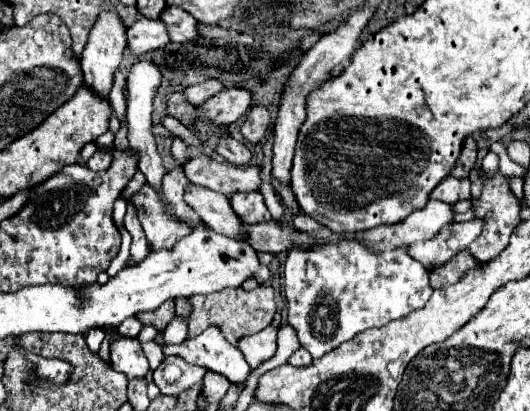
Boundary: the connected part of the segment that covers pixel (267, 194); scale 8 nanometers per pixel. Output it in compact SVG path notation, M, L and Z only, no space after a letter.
M270 136L270 138L268 138L268 142L264 144L264 162L262 162L264 186L260 188L260 192L262 192L262 196L264 196L264 202L266 202L268 210L270 210L270 214L272 214L272 220L274 220L274 222L280 222L280 220L284 218L284 206L282 206L280 198L276 196L276 192L274 192L272 184L270 184L270 168L272 168L272 164L270 164L270 160L272 160L272 142L274 142L274 138Z

